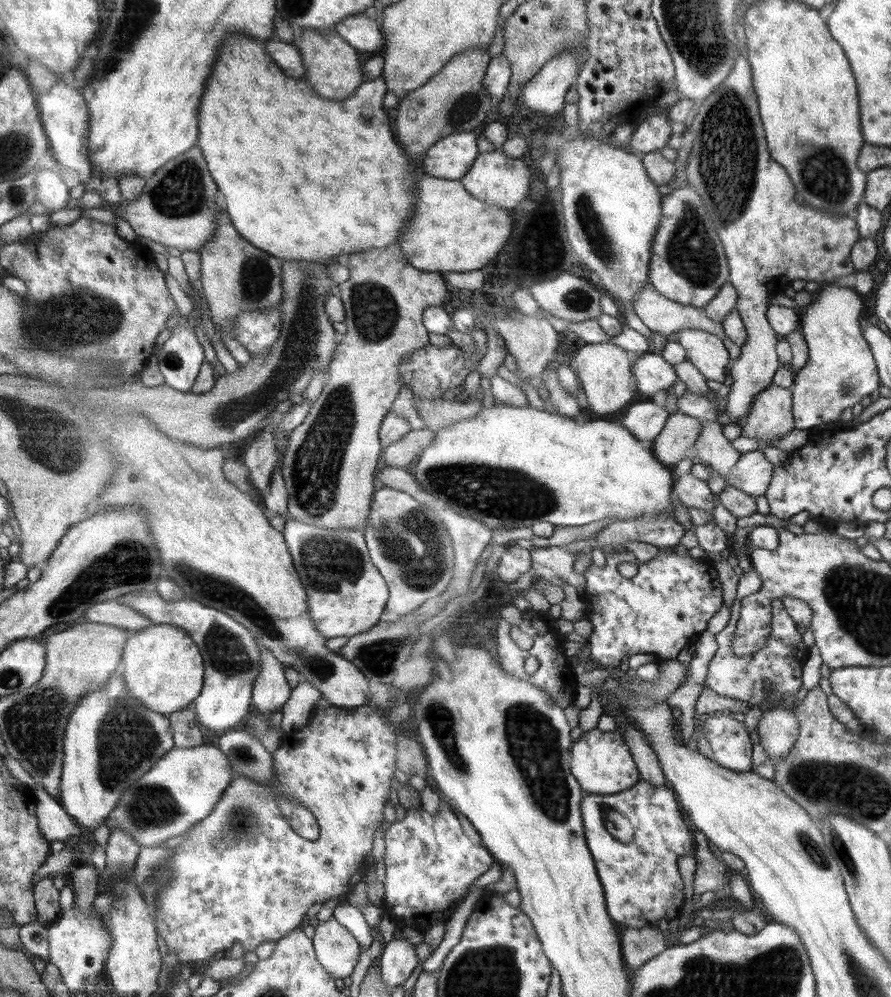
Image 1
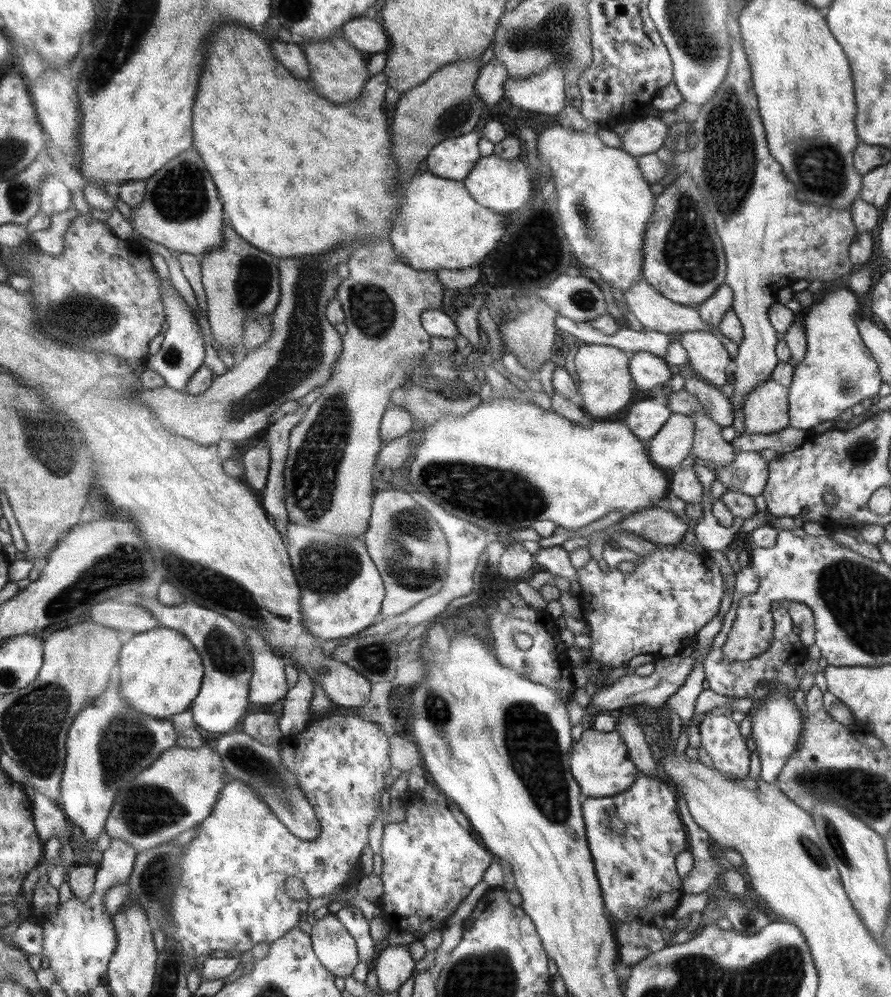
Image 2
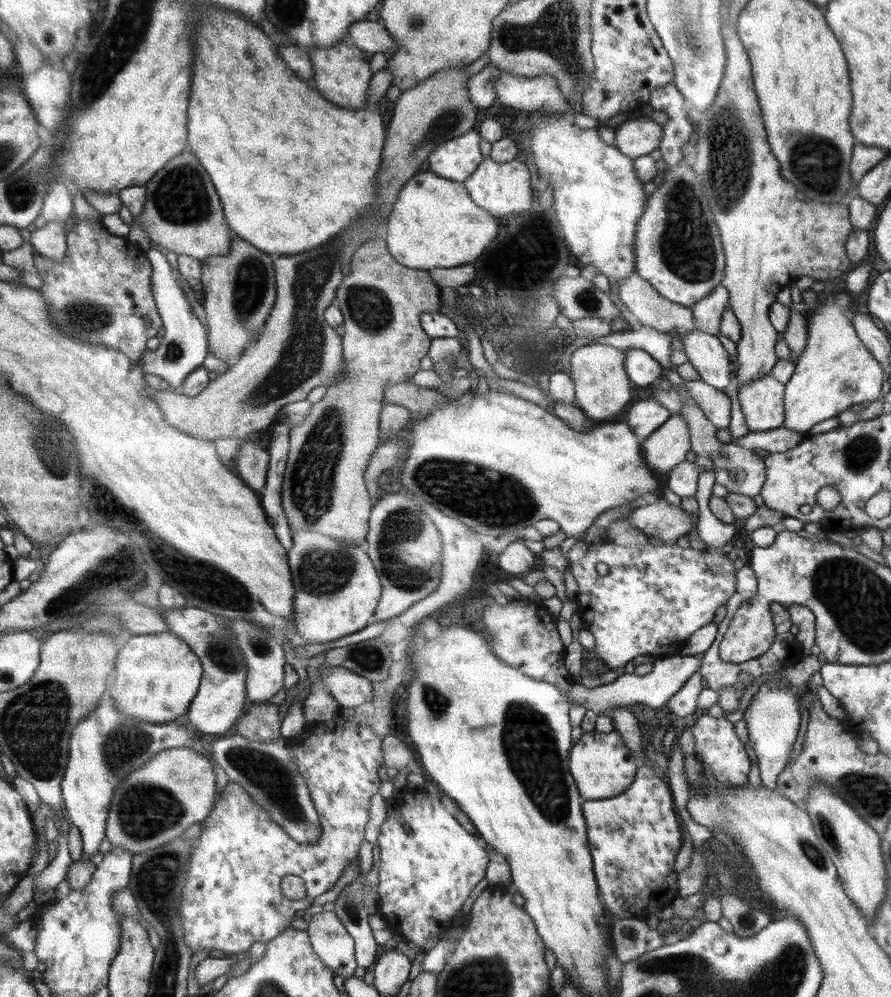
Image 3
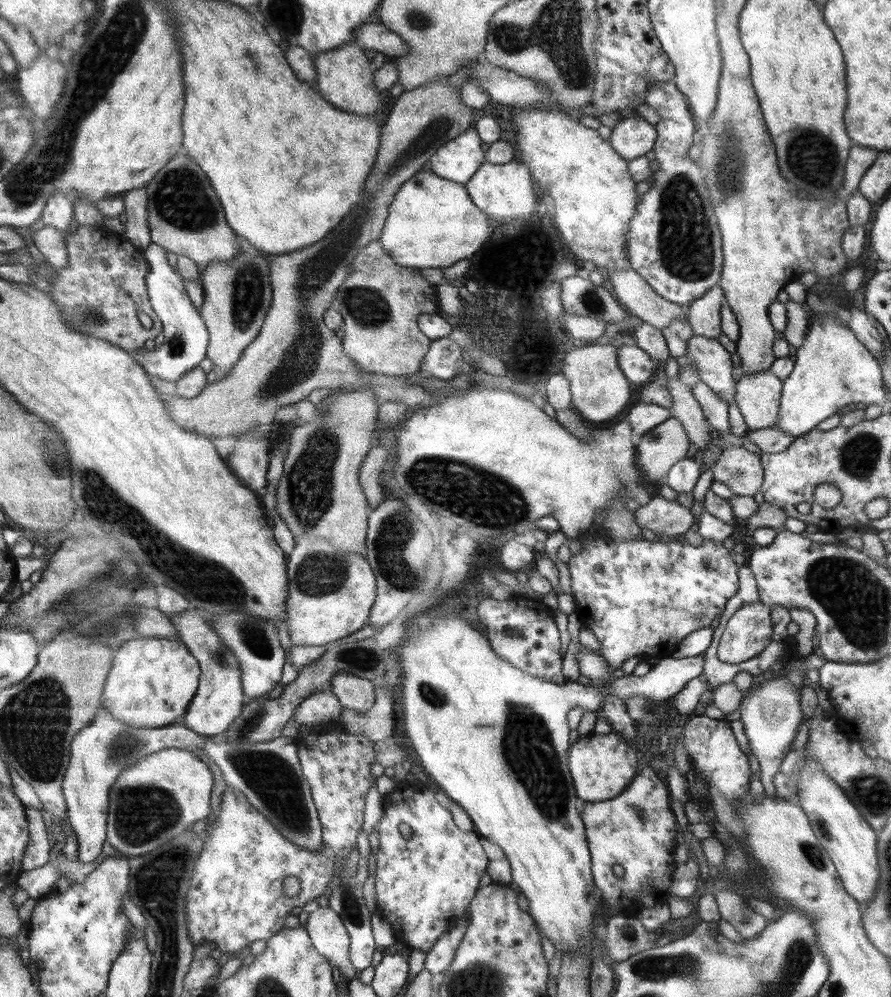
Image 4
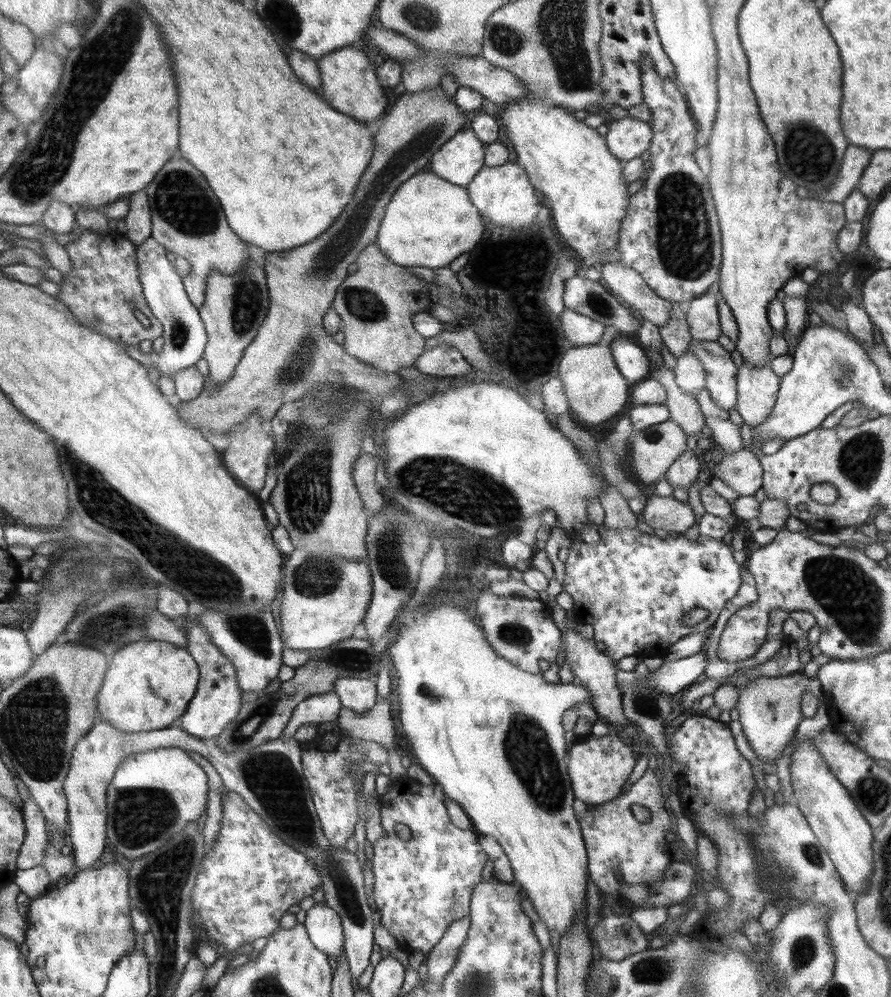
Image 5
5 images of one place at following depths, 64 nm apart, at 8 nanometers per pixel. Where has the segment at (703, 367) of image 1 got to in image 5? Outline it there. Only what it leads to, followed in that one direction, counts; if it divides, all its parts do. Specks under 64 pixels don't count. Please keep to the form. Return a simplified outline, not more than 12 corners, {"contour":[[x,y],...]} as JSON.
{"contour":[[692,340],[705,388],[736,408],[738,368],[720,341]]}

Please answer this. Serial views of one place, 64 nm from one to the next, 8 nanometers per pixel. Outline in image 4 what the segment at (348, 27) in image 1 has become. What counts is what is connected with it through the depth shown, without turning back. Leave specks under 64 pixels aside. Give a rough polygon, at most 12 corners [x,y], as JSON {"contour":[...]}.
{"contour":[[382,24],[355,31],[355,45],[390,56],[406,56],[410,46]]}

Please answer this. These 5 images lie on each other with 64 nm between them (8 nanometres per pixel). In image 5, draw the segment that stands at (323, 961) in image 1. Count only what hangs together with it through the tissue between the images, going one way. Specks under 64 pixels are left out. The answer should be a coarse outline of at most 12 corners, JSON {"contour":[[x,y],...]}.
{"contour":[[314,903],[303,922],[309,939],[336,960],[344,953],[340,915]]}

